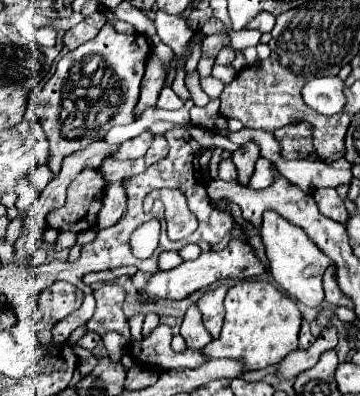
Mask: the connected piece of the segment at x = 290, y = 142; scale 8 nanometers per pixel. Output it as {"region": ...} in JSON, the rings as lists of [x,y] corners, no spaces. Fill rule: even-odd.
{"region":[[[292,123],[280,129],[294,129],[294,137],[282,137],[280,141],[280,155],[284,159],[312,159],[320,161],[318,153],[312,145],[312,131],[314,127],[310,123]]]}

